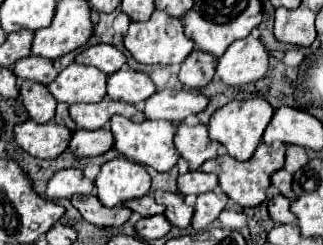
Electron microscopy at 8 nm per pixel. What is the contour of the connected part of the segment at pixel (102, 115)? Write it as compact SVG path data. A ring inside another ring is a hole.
M103 98L97 104L71 104L69 106L69 116L77 124L77 128L83 128L83 130L103 128L115 114L125 116L133 122L145 120L143 110L139 106L127 104L127 102L115 102L109 98Z

